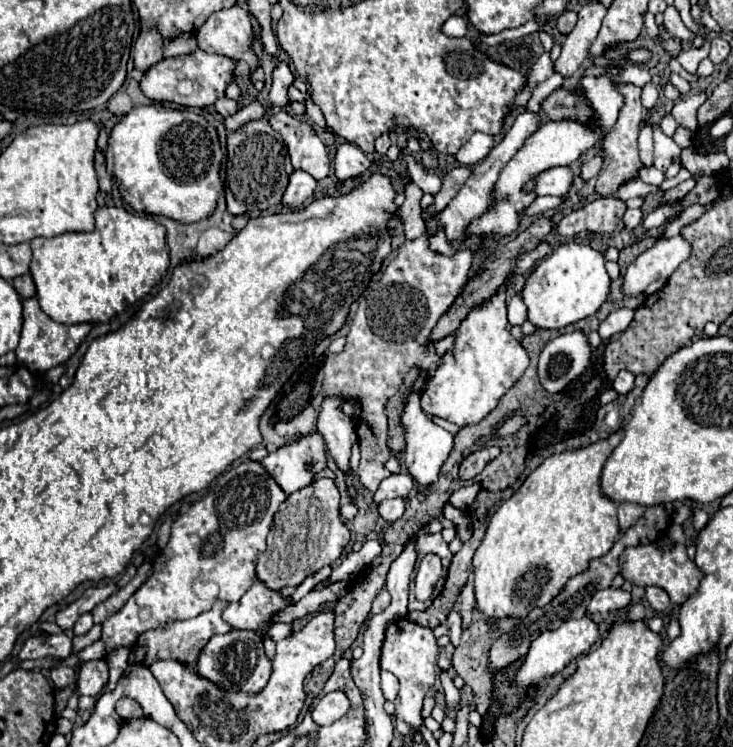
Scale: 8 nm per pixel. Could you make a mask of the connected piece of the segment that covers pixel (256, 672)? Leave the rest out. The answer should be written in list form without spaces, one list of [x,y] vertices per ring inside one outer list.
[[[230,630],[228,634],[214,636],[198,654],[196,674],[214,682],[226,692],[246,692],[258,694],[270,678],[272,662],[264,656],[262,638],[252,630]]]

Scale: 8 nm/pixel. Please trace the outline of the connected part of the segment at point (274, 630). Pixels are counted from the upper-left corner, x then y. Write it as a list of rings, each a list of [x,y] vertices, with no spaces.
[[[282,622],[272,624],[272,626],[266,630],[266,638],[274,640],[274,642],[278,642],[278,640],[282,640],[282,638],[288,638],[290,634],[292,634],[290,624],[282,624]]]

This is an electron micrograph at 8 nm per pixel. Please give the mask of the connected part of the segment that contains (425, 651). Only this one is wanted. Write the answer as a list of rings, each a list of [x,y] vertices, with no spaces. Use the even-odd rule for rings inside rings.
[[[402,618],[394,624],[390,624],[390,628],[386,630],[386,640],[382,646],[382,656],[380,656],[380,668],[390,670],[398,682],[400,682],[400,690],[398,696],[394,700],[394,716],[412,724],[412,726],[420,726],[422,724],[422,700],[426,696],[426,692],[434,686],[436,680],[436,658],[438,658],[438,644],[436,638],[432,634],[430,628],[422,628],[414,622],[410,622],[408,618]]]

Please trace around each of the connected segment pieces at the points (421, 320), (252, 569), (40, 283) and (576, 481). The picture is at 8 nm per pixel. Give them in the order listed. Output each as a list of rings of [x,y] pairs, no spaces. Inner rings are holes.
[[[426,234],[418,240],[406,240],[396,258],[384,268],[378,286],[368,288],[358,300],[358,314],[346,336],[344,352],[326,354],[322,396],[340,396],[354,406],[352,422],[360,442],[360,466],[356,474],[370,492],[376,492],[378,484],[390,476],[384,466],[392,458],[392,450],[386,446],[388,420],[384,406],[398,392],[412,366],[420,368],[413,390],[421,393],[442,364],[430,342],[430,332],[468,282],[472,258],[470,250],[458,250],[454,256],[434,254],[428,248]]]
[[[246,462],[228,468],[202,500],[194,502],[184,516],[176,518],[176,522],[172,524],[170,542],[156,558],[152,576],[132,594],[132,598],[126,602],[126,606],[120,612],[112,614],[102,624],[100,640],[104,642],[106,654],[120,646],[132,648],[138,636],[150,628],[158,628],[164,626],[166,622],[174,622],[182,618],[194,618],[202,610],[210,610],[210,606],[216,600],[226,600],[226,602],[240,600],[256,580],[256,558],[260,552],[266,550],[266,536],[270,532],[272,518],[284,500],[286,494],[274,482],[274,478],[266,474],[260,462]]]
[[[98,208],[94,232],[64,232],[52,238],[34,238],[30,274],[36,284],[36,300],[40,308],[60,324],[98,324],[122,314],[132,290],[132,302],[148,294],[168,272],[170,258],[166,246],[166,230],[146,214],[130,214],[124,208]]]
[[[624,430],[612,432],[608,438],[598,440],[584,448],[566,450],[546,458],[522,486],[502,502],[502,506],[490,518],[486,536],[474,554],[474,592],[476,606],[486,618],[498,616],[526,616],[534,606],[546,606],[558,590],[574,576],[586,570],[590,558],[604,556],[616,538],[620,536],[616,510],[618,504],[612,502],[600,490],[600,476],[606,458],[624,438]]]

